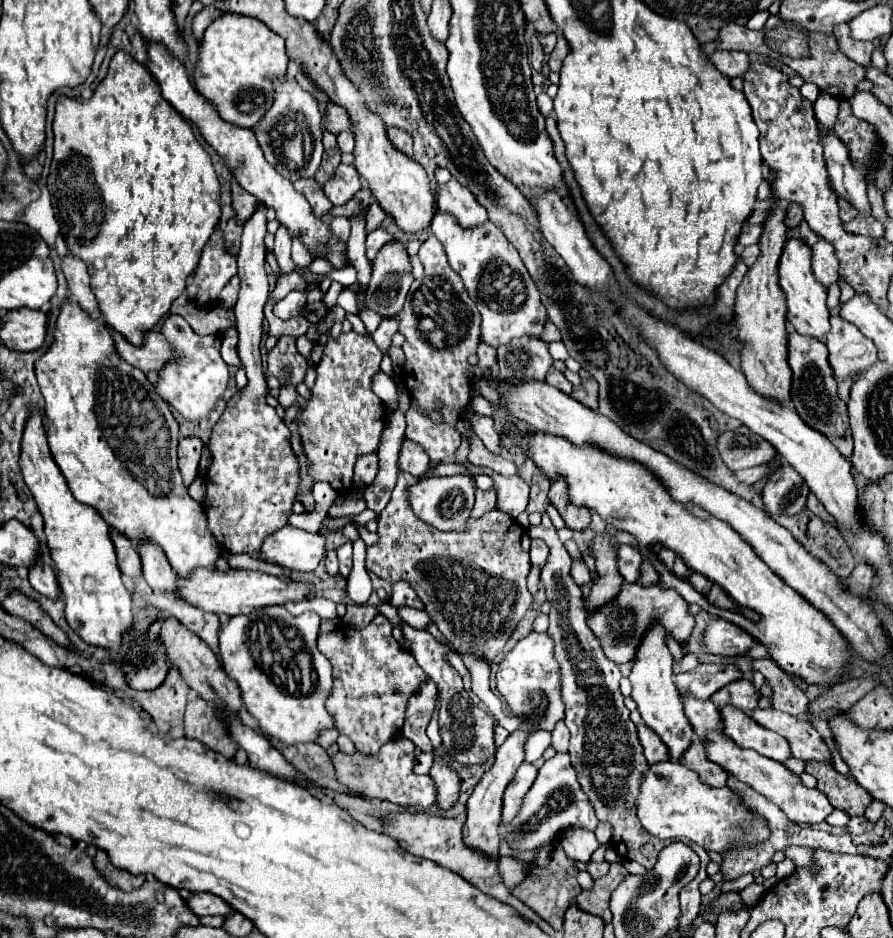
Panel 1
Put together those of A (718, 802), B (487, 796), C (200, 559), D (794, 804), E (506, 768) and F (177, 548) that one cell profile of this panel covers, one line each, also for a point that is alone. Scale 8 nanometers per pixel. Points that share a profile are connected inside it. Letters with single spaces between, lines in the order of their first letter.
A
B E
C F
D

